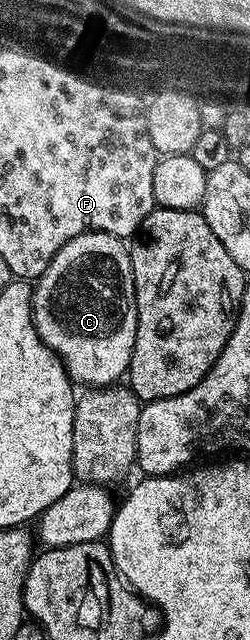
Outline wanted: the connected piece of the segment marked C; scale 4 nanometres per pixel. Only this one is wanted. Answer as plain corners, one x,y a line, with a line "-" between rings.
90,232
63,244
33,286
33,323
74,383
82,382
85,388
120,383
129,369
137,335
135,280
122,239

